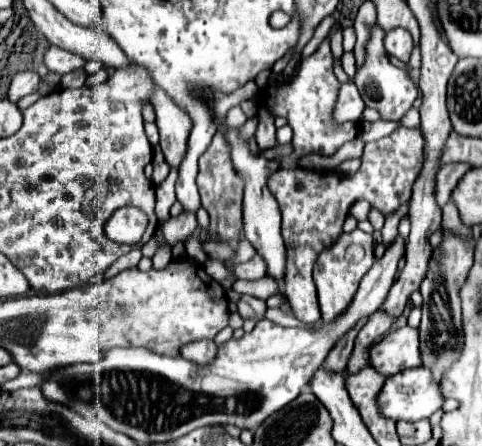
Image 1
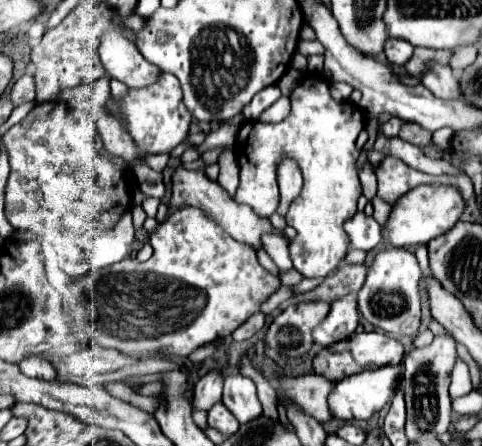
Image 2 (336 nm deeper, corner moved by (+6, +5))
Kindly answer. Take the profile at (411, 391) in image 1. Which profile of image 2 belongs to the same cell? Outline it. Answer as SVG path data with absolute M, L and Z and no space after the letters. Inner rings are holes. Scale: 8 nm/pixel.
M385 366L385 368L361 372L357 376L347 376L345 380L335 382L335 386L327 398L331 416L345 420L345 422L357 422L357 420L367 420L373 414L381 412L381 408L391 400L393 392L395 392L399 372L401 372L399 366Z

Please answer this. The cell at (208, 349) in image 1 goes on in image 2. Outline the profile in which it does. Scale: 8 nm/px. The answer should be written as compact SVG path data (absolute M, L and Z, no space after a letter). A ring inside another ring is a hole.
M225 374L223 404L233 412L239 424L251 422L263 414L255 382L243 374Z

